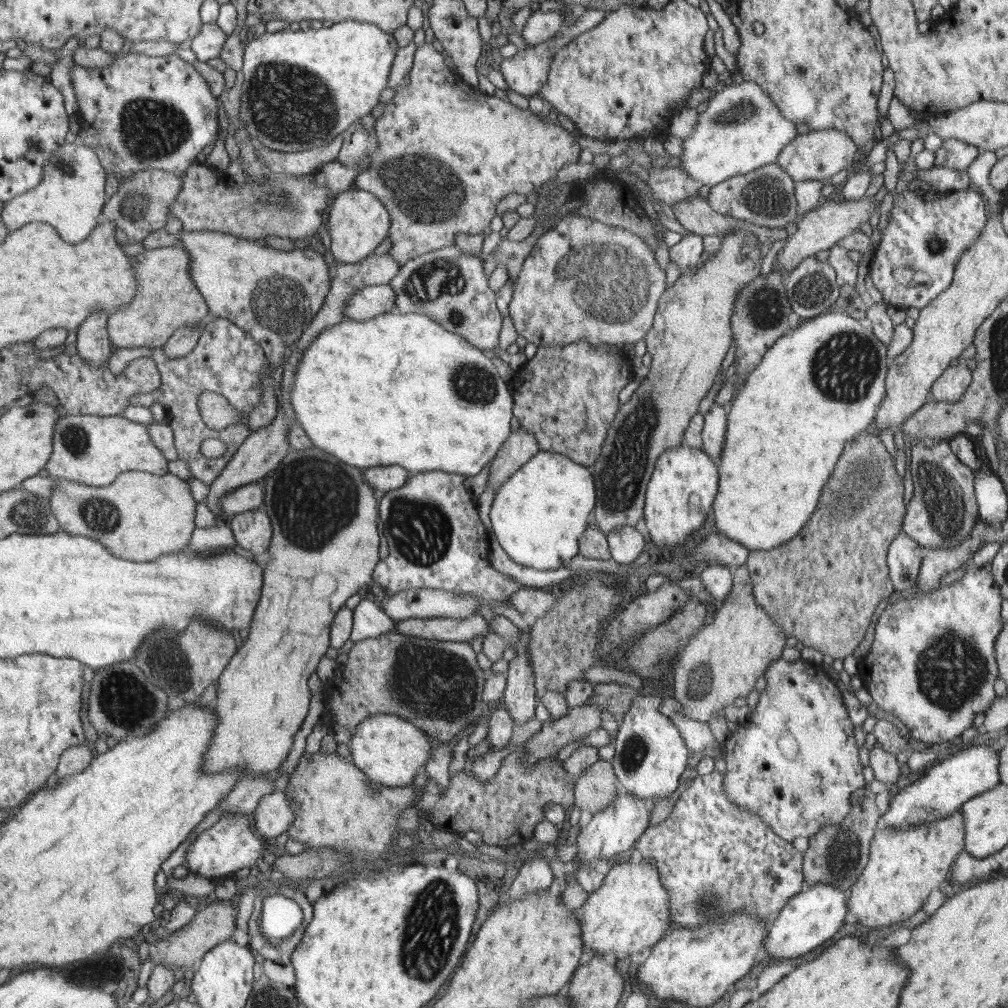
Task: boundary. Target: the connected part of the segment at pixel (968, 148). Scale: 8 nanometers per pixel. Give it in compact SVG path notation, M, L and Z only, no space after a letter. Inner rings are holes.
M943 140L942 146L935 152L934 167L952 168L967 171L972 162L980 155L980 149L960 140Z

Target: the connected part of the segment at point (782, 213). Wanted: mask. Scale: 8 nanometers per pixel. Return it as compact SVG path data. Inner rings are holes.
M776 163L762 166L748 172L745 176L740 175L738 184L734 184L734 177L724 180L721 184L711 188L708 200L716 212L736 216L736 219L748 218L748 205L750 205L750 222L761 226L768 226L766 214L770 218L784 218L784 220L790 218L792 222L796 218L797 200L795 198L794 181L786 172L782 172L782 168ZM748 174L756 176L756 178L750 178L750 186L748 186ZM726 198L728 198L728 204L726 204ZM730 200L734 200L734 202L730 202Z

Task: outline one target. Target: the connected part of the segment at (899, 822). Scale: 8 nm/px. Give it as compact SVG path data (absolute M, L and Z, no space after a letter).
M976 745L960 749L955 755L937 763L922 778L908 782L899 790L890 809L883 814L888 826L910 828L919 824L934 822L949 817L958 811L967 800L972 800L1000 783L999 753L988 749L986 745Z

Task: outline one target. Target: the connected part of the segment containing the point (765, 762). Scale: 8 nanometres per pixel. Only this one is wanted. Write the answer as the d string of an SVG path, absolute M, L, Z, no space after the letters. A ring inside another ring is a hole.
M779 658L769 664L765 676L767 685L760 693L758 704L755 705L754 715L747 719L739 718L741 729L737 733L731 733L725 743L722 744L722 757L726 760L727 771L723 775L723 787L727 798L734 804L739 804L747 810L753 811L759 816L764 824L767 824L774 834L777 834L782 840L792 843L798 836L810 839L821 831L827 824L840 825L841 822L850 814L851 796L855 790L867 787L862 775L862 763L858 757L858 746L854 740L854 729L850 720L846 705L843 701L843 693L838 689L836 683L830 678L825 668L820 665L811 664L806 660L788 662Z

